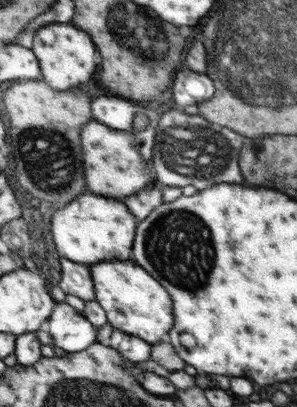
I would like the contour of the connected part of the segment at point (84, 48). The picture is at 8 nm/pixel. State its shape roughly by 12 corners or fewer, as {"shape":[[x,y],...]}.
{"shape":[[73,22],[47,25],[31,47],[57,91],[97,71],[93,37]]}

